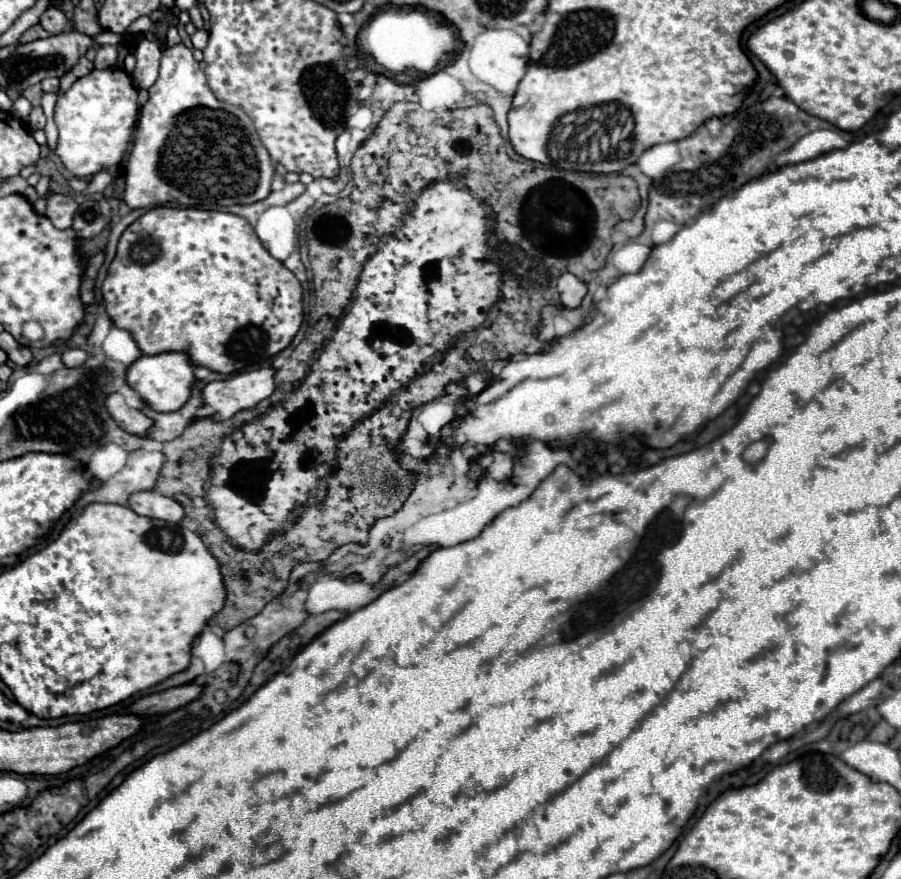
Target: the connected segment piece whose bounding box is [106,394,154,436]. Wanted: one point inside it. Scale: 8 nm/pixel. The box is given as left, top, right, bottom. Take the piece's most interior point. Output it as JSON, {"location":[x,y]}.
{"location":[133,421]}

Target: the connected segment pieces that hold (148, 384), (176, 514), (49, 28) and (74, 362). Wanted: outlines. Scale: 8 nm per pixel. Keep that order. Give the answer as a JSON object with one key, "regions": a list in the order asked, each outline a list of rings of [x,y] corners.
{"regions":[[[[166,352],[166,354],[156,354],[156,356],[144,354],[128,368],[126,378],[128,378],[128,386],[134,392],[138,392],[152,410],[158,410],[158,412],[180,410],[190,400],[192,386],[196,382],[194,364],[184,352]]],[[[136,492],[130,496],[130,508],[140,514],[154,520],[164,520],[178,524],[184,518],[184,508],[168,496],[162,496],[158,492]]],[[[48,8],[42,18],[40,18],[40,24],[44,26],[44,30],[48,34],[62,34],[66,30],[70,30],[74,24],[70,18],[66,18],[64,12],[60,12],[58,8]]],[[[72,348],[72,350],[66,350],[62,354],[62,362],[68,366],[68,368],[76,368],[78,364],[84,364],[86,360],[86,352],[80,350],[80,348]]]]}

